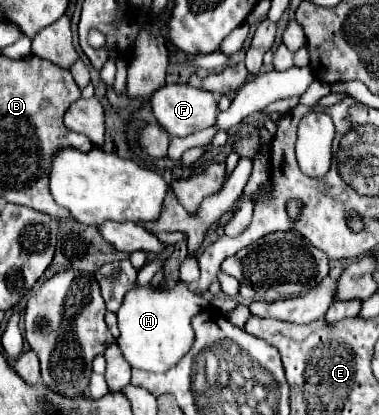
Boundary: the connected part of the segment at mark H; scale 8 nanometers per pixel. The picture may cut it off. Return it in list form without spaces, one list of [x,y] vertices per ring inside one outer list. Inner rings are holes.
[[[177,283],[175,289],[167,291],[153,287],[131,289],[125,295],[121,309],[117,311],[119,331],[121,331],[117,345],[121,347],[125,361],[129,361],[133,369],[141,371],[153,371],[153,373],[169,371],[191,349],[193,345],[191,319],[205,307],[209,307],[209,301],[189,291],[183,283]]]

